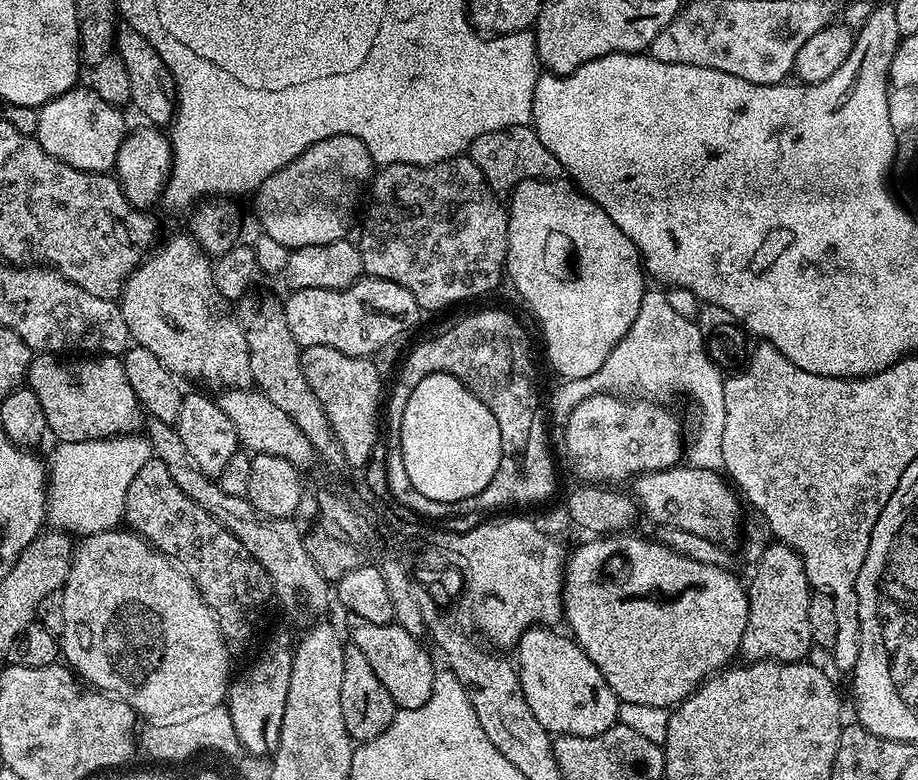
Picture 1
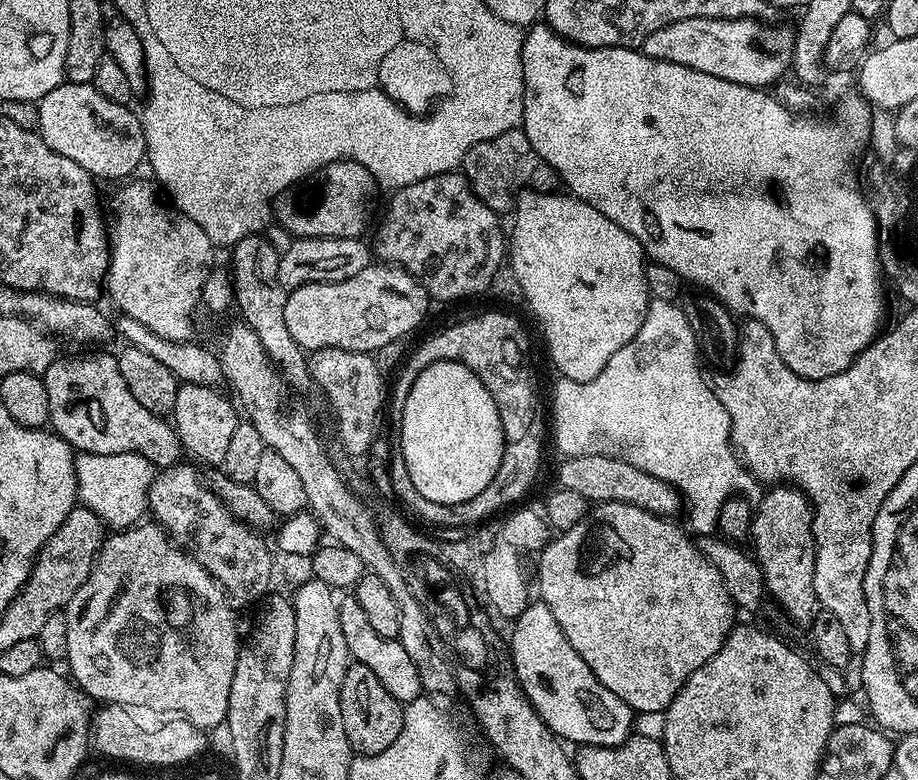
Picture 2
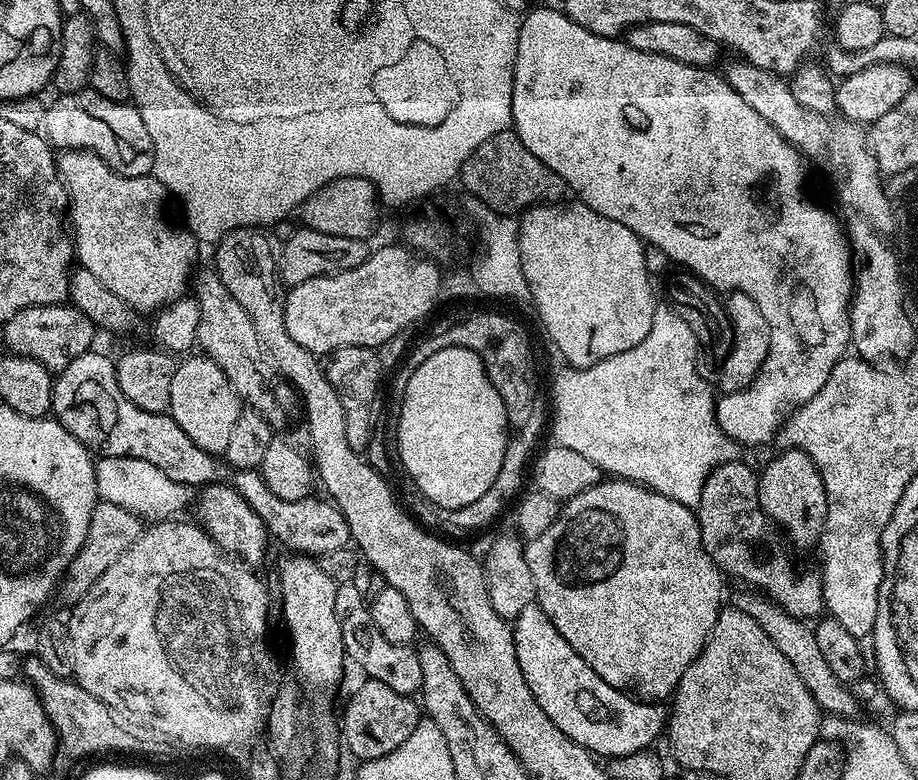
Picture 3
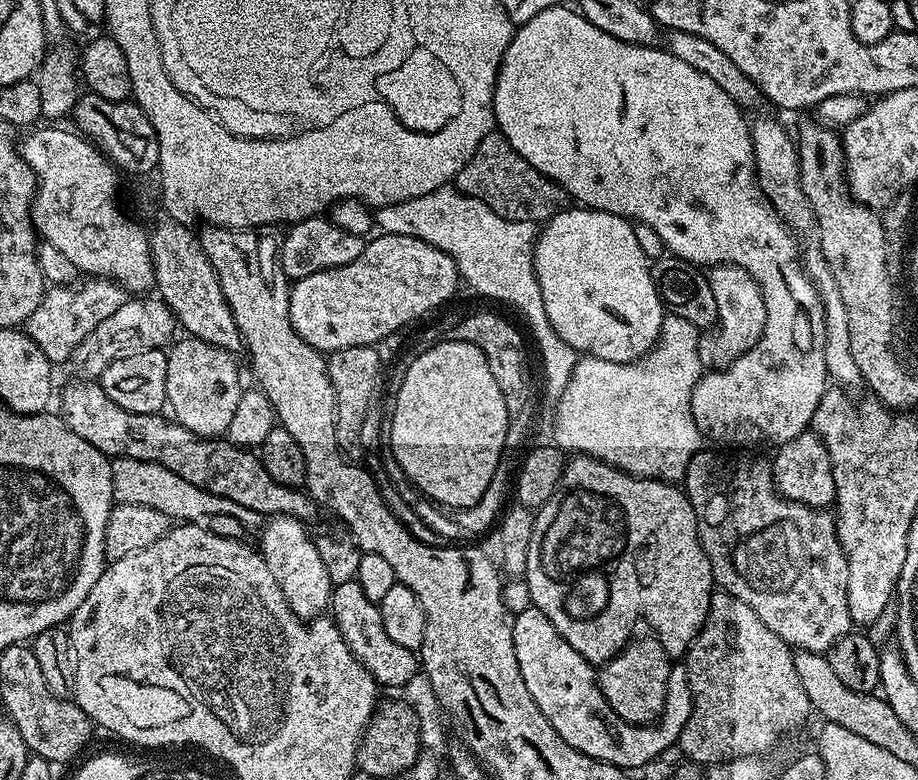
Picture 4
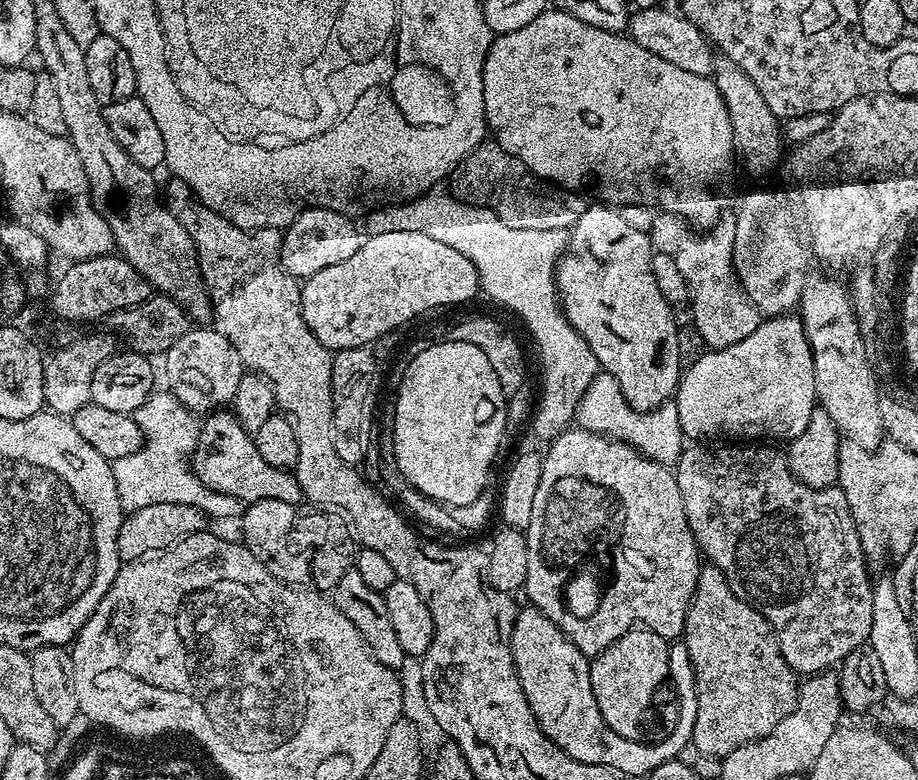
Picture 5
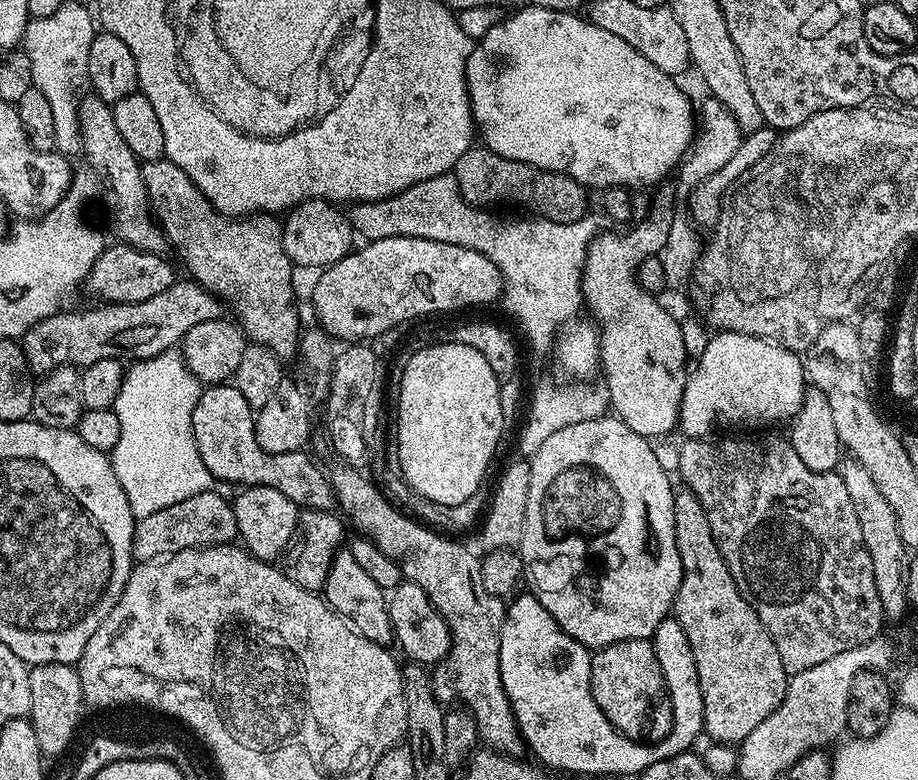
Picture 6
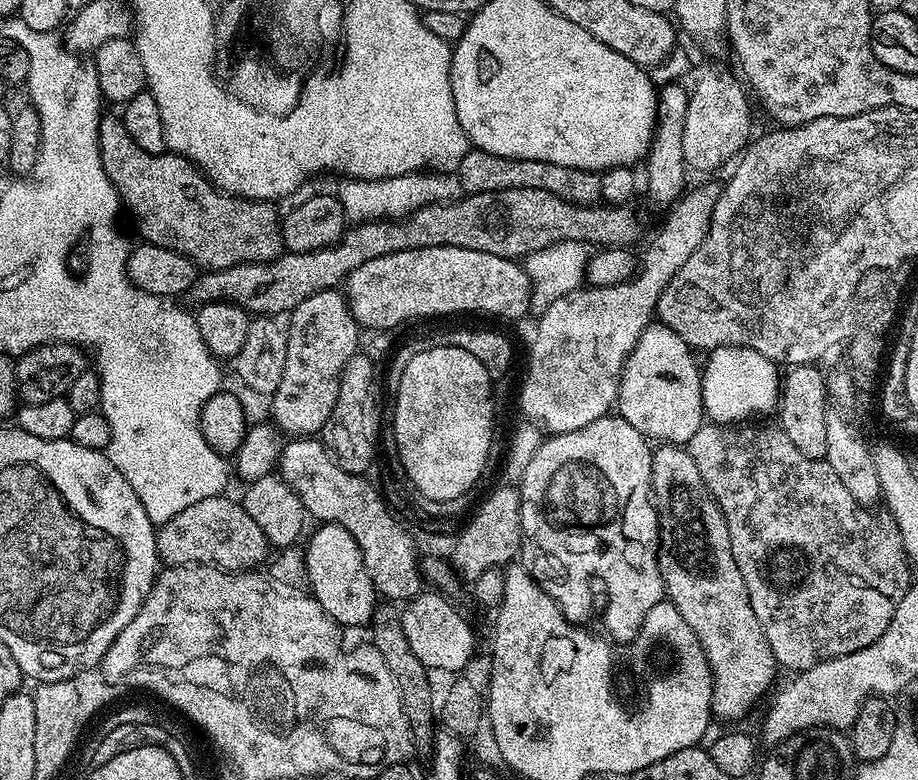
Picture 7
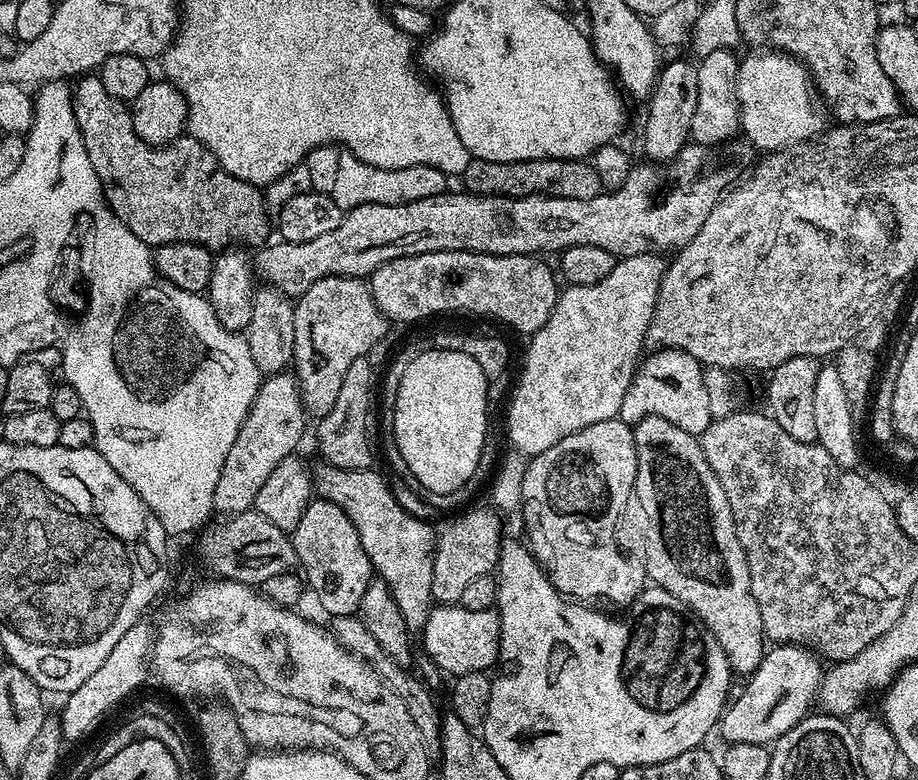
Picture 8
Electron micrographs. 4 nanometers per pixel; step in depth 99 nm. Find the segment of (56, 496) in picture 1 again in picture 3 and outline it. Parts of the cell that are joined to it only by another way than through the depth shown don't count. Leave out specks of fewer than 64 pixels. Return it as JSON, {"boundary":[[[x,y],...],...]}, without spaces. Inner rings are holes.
{"boundary":[[[100,456],[95,461],[95,466],[97,497],[106,502],[114,502],[114,506],[122,506],[122,510],[130,510],[141,522],[171,520],[179,517],[183,513],[180,511],[188,504],[189,485],[179,484],[170,478],[166,478],[166,474],[162,474],[162,470],[158,470],[158,466],[150,466],[150,462],[142,462],[142,458],[134,458],[133,456]]]}

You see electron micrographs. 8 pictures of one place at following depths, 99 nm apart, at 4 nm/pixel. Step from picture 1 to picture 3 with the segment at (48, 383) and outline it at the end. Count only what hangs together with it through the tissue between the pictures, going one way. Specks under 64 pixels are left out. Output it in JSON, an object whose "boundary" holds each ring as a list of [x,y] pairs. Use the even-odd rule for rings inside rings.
{"boundary":[[[96,351],[83,352],[55,377],[51,410],[54,419],[67,432],[74,434],[78,442],[100,456],[142,458],[142,462],[158,466],[166,478],[179,484],[203,486],[217,483],[221,479],[220,468],[216,465],[217,457],[202,450],[202,446],[194,446],[194,442],[186,438],[182,426],[178,426],[171,415],[147,412],[134,406],[134,402],[130,402],[130,398],[126,398],[118,386],[113,357],[103,356]]]}

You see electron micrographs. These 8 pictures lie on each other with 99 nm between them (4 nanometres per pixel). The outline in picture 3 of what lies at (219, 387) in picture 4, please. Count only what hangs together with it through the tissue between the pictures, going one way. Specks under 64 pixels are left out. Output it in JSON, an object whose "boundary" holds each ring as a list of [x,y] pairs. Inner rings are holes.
{"boundary":[[[188,354],[177,363],[174,378],[170,378],[168,412],[172,420],[182,426],[186,438],[190,438],[194,446],[202,446],[202,450],[213,454],[223,454],[240,411],[240,395],[234,390],[230,378],[222,374],[222,370],[209,356]]]}

